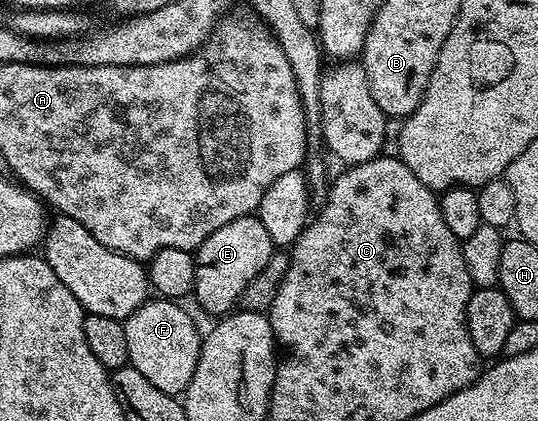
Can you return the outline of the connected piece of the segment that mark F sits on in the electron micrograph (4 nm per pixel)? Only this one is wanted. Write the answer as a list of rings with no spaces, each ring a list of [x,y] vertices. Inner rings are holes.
[[[149,298],[133,314],[123,321],[125,343],[129,346],[128,365],[139,371],[157,390],[165,390],[165,394],[176,398],[182,397],[189,386],[189,378],[193,378],[193,370],[197,370],[197,358],[201,343],[201,331],[195,325],[195,320],[183,309],[182,303],[166,298]]]

